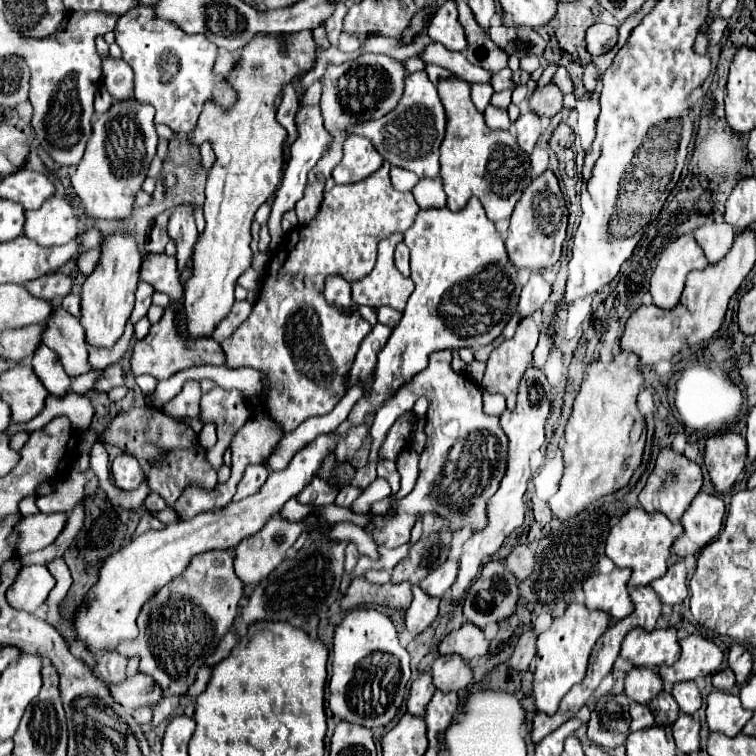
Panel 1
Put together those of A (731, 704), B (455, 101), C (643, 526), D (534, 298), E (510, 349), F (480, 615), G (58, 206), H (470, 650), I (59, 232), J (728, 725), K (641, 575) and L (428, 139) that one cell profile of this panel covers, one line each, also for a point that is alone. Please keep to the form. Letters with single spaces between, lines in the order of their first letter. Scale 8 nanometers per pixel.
A J
B
C K
D
E
F
G I
H
L

